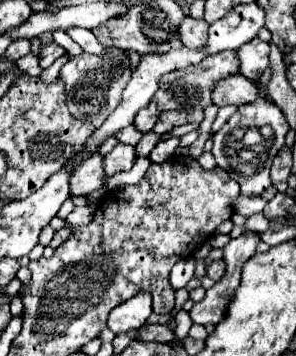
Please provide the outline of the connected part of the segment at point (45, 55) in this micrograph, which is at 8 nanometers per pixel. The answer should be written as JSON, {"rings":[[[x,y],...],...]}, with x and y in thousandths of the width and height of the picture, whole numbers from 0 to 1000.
{"rings":[[[186,118],[145,129],[139,146],[132,146],[132,180],[139,180],[139,191],[166,191],[166,185],[172,185],[199,157],[213,157],[213,152],[220,152],[220,135],[206,135],[206,129],[186,124]]]}

